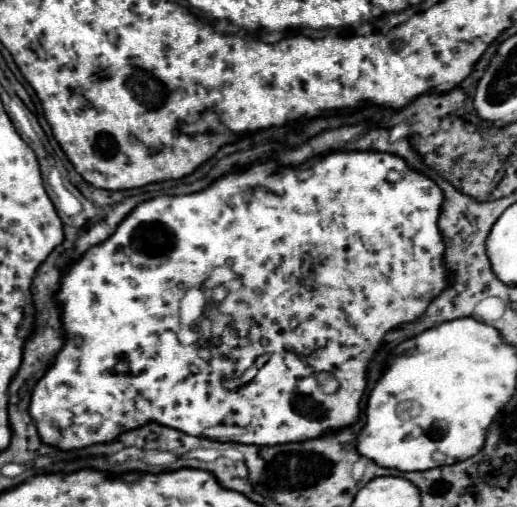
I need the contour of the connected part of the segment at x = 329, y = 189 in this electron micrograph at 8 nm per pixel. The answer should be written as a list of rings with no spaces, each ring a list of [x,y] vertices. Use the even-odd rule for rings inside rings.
[[[334,151],[324,157],[312,159],[302,163],[300,167],[280,167],[276,161],[260,161],[250,165],[248,169],[236,169],[222,179],[214,181],[208,189],[194,193],[194,195],[178,195],[178,197],[156,197],[150,201],[140,203],[114,231],[114,235],[104,241],[98,247],[88,249],[80,261],[68,265],[64,273],[64,281],[60,285],[58,301],[62,305],[62,321],[64,321],[64,331],[66,331],[66,343],[62,351],[58,353],[54,365],[48,369],[48,373],[38,381],[32,393],[30,401],[30,415],[36,423],[38,435],[42,443],[50,447],[58,447],[62,451],[72,451],[72,449],[82,449],[98,443],[108,443],[116,441],[124,429],[136,429],[136,425],[148,425],[148,421],[156,421],[160,425],[168,425],[174,429],[180,429],[182,433],[192,433],[194,437],[202,437],[208,427],[214,425],[238,425],[242,429],[240,433],[240,443],[252,443],[252,445],[278,445],[278,443],[294,443],[294,441],[306,441],[320,437],[328,429],[344,429],[352,425],[358,419],[358,403],[362,399],[362,393],[366,389],[366,367],[376,353],[376,349],[382,343],[382,337],[402,325],[416,321],[430,301],[440,295],[444,287],[450,285],[450,273],[444,267],[442,255],[444,255],[444,241],[442,233],[436,227],[438,225],[438,215],[440,215],[440,205],[444,201],[444,195],[440,187],[424,177],[422,173],[408,169],[406,161],[402,157],[390,155],[390,153],[374,153],[374,151]],[[214,267],[228,267],[238,275],[238,281],[230,281],[230,289],[238,289],[240,299],[242,299],[242,317],[244,319],[254,319],[248,321],[248,327],[286,327],[286,321],[296,317],[300,321],[300,327],[294,331],[286,331],[286,341],[282,341],[282,347],[278,347],[274,353],[270,353],[270,359],[258,369],[256,377],[242,385],[236,391],[226,391],[222,385],[222,377],[226,373],[222,371],[212,371],[212,363],[206,363],[198,359],[198,347],[190,345],[180,345],[178,343],[178,329],[180,329],[180,299],[184,293],[206,281],[212,273]],[[312,277],[312,287],[306,289],[306,279]],[[262,287],[264,295],[254,295],[254,289]],[[320,373],[330,373],[336,377],[340,383],[334,393],[326,393],[320,383],[318,375]]]

